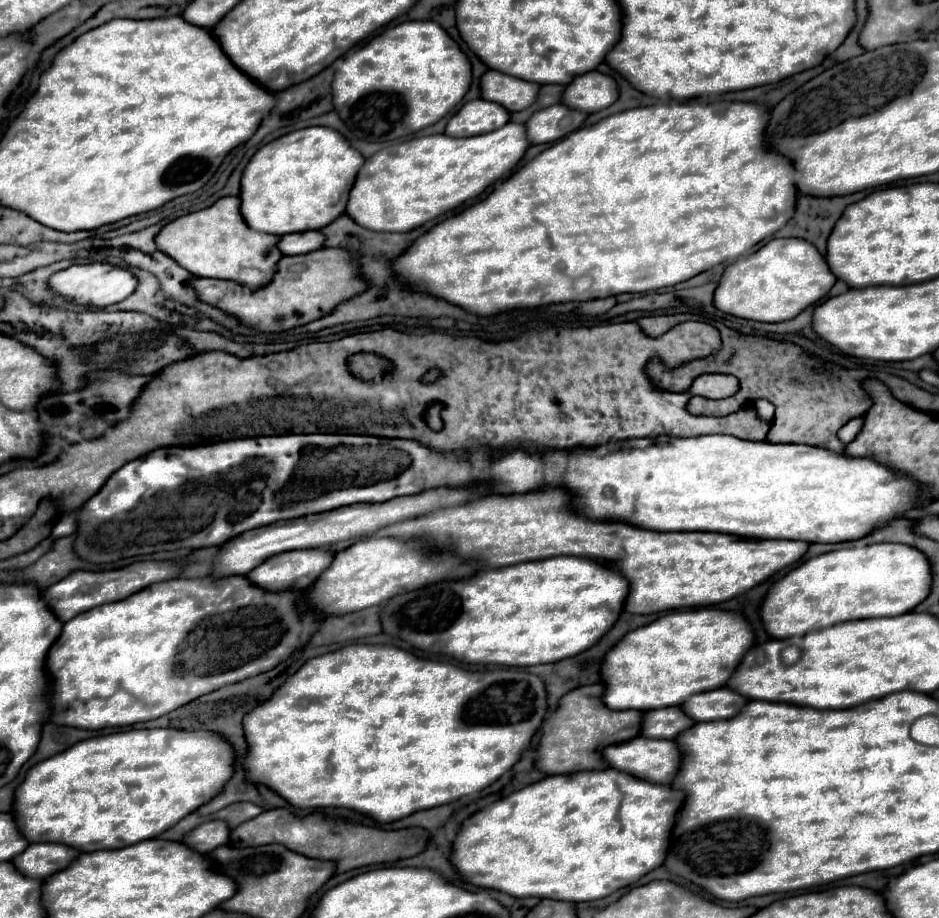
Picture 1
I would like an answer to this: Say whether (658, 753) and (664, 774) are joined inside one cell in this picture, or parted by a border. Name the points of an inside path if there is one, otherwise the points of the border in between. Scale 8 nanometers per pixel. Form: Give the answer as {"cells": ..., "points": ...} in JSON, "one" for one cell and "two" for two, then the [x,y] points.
{"cells":"one","points":[[667,767]]}

